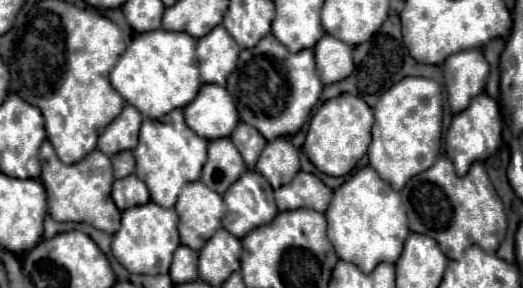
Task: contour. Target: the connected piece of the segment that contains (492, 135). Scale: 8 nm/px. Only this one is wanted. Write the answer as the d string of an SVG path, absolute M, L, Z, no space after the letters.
M487 93L477 95L469 109L457 113L451 121L451 127L445 135L445 155L453 161L455 165L455 173L459 177L463 177L471 163L475 161L485 161L487 157L495 155L495 151L501 145L501 131L503 131L503 123L501 123L501 113L499 113L499 105L495 99L491 99Z

